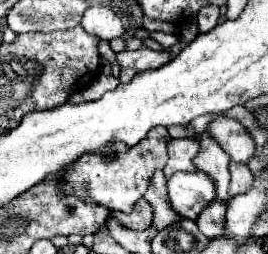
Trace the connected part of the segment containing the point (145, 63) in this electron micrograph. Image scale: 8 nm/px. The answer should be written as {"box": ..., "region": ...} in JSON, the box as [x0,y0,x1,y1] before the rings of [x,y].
{"box":[117,47,171,73],"region":[[[141,47],[137,51],[121,51],[117,55],[117,61],[119,61],[121,69],[131,67],[137,73],[149,71],[149,69],[157,69],[157,67],[169,63],[169,59],[171,59],[169,49],[165,49],[165,51],[151,51],[147,47]]]}

